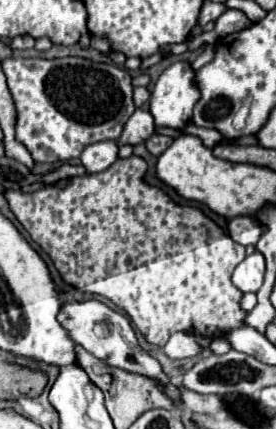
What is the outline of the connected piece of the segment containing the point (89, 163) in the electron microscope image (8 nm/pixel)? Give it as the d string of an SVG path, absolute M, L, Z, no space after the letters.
M103 141L85 147L81 153L81 163L85 165L87 173L99 173L109 169L119 159L119 145L117 141Z

